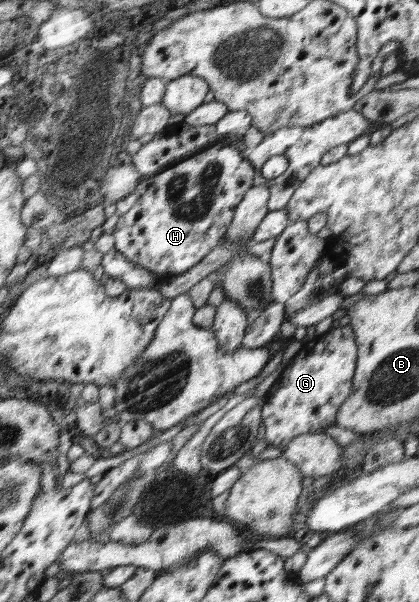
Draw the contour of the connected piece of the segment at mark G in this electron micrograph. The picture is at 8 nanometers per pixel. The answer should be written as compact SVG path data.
M349 324L343 327L335 325L332 331L326 332L325 335L316 336L308 344L304 344L278 376L277 381L269 388L268 394L263 396L265 401L261 410L261 419L264 428L266 428L267 447L278 446L280 450L284 450L299 434L320 433L335 425L338 407L347 400L347 396L352 392L356 363L355 332Z

